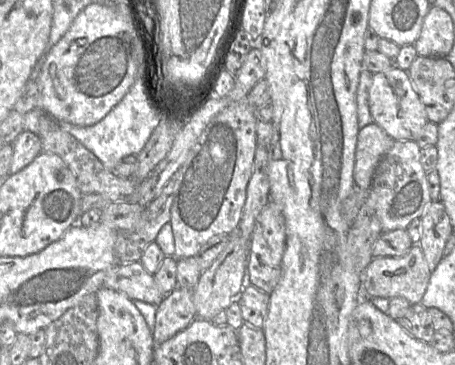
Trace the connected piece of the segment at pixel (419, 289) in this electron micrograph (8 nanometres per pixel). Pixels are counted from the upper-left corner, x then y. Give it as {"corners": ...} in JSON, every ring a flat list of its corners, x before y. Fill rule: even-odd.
{"corners":[[418,243,413,244,408,253,402,257,373,258,362,275,362,288,369,298,402,297,411,305,420,304,430,279,431,271]]}

